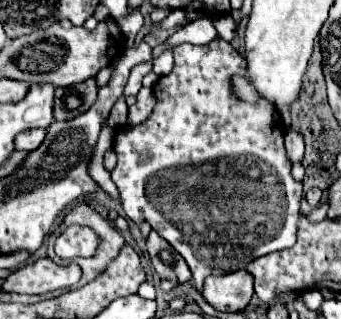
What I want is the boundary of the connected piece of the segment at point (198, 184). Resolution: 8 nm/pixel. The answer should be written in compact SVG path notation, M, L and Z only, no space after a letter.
M217 38L211 44L205 46L195 46L195 44L179 44L173 48L175 54L175 66L167 76L161 76L157 80L157 106L153 108L153 114L145 120L145 124L139 124L137 128L119 128L115 132L113 138L113 150L117 154L117 166L111 172L111 180L115 182L117 190L119 190L119 202L127 214L129 220L133 220L135 224L139 222L149 222L151 228L163 236L187 262L193 278L191 284L197 288L197 292L203 292L203 280L207 276L213 274L229 274L235 270L245 268L251 260L277 252L277 250L285 250L291 248L295 244L295 236L297 236L297 220L299 220L299 202L303 198L303 184L293 180L291 176L291 162L285 154L285 146L283 146L283 136L285 136L285 124L277 112L277 108L273 104L269 104L267 100L259 100L257 104L245 102L241 98L235 96L233 92L233 76L241 74L245 76L247 72L247 62L243 56L239 56L239 52L225 40Z

